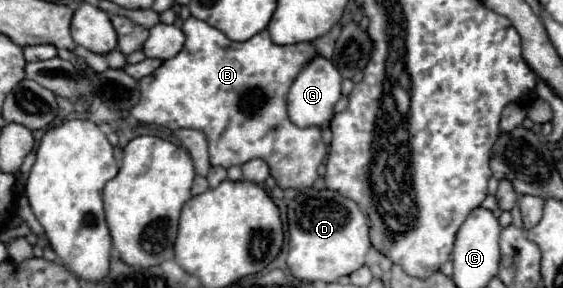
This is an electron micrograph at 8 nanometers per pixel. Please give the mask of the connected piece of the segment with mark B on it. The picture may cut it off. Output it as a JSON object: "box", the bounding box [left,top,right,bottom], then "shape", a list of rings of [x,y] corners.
{"box":[131,18,327,190],"shape":[[[187,18],[185,24],[183,24],[183,32],[185,32],[185,36],[187,36],[183,50],[181,50],[173,60],[165,60],[153,74],[141,78],[141,100],[139,100],[137,106],[131,108],[131,116],[133,116],[135,120],[139,120],[139,122],[159,124],[159,126],[165,126],[165,128],[171,128],[171,130],[175,130],[175,128],[195,128],[195,130],[205,132],[207,142],[209,142],[209,156],[211,156],[211,164],[213,164],[213,166],[229,168],[229,166],[241,166],[241,164],[245,164],[245,162],[249,162],[249,160],[253,160],[253,158],[263,158],[263,160],[269,162],[271,174],[273,174],[273,178],[277,180],[277,184],[279,184],[281,188],[299,188],[299,190],[305,190],[305,188],[313,186],[313,182],[317,180],[317,168],[321,166],[321,162],[323,162],[323,158],[325,158],[325,154],[327,154],[327,146],[325,146],[323,140],[321,140],[321,130],[319,130],[317,126],[299,128],[299,126],[291,124],[291,120],[289,120],[289,116],[287,116],[287,108],[285,108],[287,90],[289,90],[293,78],[295,78],[297,72],[317,54],[315,48],[313,48],[313,44],[279,46],[279,44],[273,44],[273,42],[271,42],[271,36],[269,36],[267,30],[255,34],[255,36],[253,36],[251,40],[247,40],[247,42],[233,42],[233,40],[229,40],[221,30],[217,30],[217,28],[213,28],[213,26],[209,26],[207,22],[197,20],[197,18]]]}

